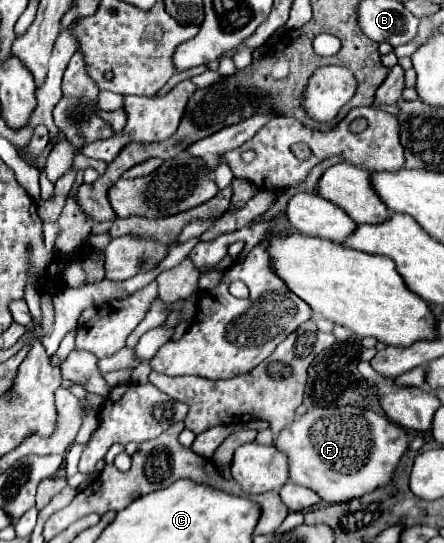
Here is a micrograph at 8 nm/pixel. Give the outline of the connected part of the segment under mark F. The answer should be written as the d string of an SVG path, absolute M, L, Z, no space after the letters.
M314 406L278 434L276 448L288 456L290 480L294 484L314 490L328 504L342 504L392 482L398 460L410 448L410 436L386 416L372 410Z

